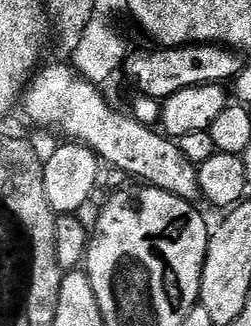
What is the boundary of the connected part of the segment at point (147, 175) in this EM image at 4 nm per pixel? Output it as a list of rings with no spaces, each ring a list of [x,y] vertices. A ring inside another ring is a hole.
[[[67,63],[52,64],[46,68],[29,83],[22,96],[25,114],[38,127],[61,132],[69,141],[79,141],[83,147],[94,150],[107,167],[109,164],[110,167],[133,176],[136,179],[133,181],[166,190],[183,200],[196,202],[201,199],[197,165],[182,154],[175,139],[153,130],[147,124],[139,124],[131,115],[123,116],[122,113],[115,112],[104,101],[101,89],[84,80]]]

